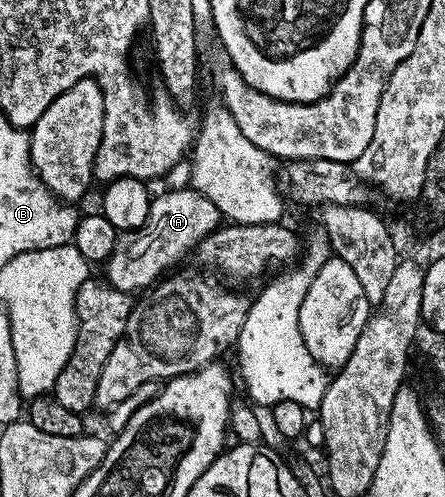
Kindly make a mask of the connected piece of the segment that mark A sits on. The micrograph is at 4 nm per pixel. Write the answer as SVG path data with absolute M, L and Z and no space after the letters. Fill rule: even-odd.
M184 187L165 192L162 196L154 195L149 202L147 222L133 231L122 231L118 235L112 254L103 264L104 279L112 288L130 294L148 289L170 271L168 268L172 264L179 263L188 252L190 255L206 236L217 231L223 217L215 202L194 192L192 187Z

